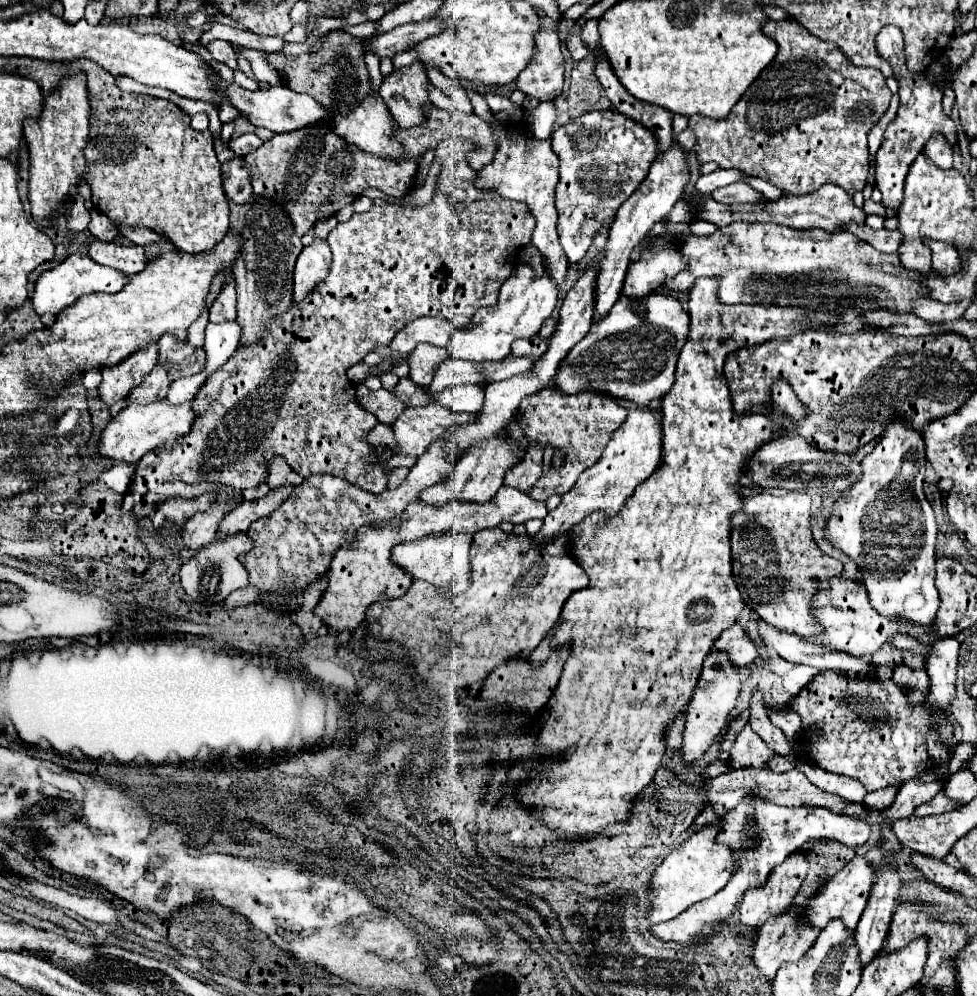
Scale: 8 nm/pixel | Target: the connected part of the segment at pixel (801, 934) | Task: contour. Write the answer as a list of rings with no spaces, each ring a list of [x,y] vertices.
[[[792,904],[792,908],[786,910],[786,914],[778,914],[778,918],[770,918],[770,922],[766,922],[766,926],[760,928],[756,950],[754,950],[754,964],[768,980],[774,980],[776,970],[780,968],[782,962],[800,960],[802,954],[810,948],[810,942],[814,942],[820,934],[820,930],[814,930],[814,926],[804,926],[804,928],[798,926],[798,916],[796,916],[798,912],[802,914],[802,904]]]

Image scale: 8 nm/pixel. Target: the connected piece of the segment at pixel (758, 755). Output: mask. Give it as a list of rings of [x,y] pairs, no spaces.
[[[748,723],[739,733],[730,751],[729,772],[747,766],[769,770],[769,761],[774,754]]]

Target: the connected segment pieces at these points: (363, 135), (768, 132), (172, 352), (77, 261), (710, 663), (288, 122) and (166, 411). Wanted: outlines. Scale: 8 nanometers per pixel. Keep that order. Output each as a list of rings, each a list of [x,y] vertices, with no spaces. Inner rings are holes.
[[[370,96],[348,116],[334,118],[336,132],[364,152],[398,158],[400,144],[392,136],[392,114],[380,96]]]
[[[770,20],[762,26],[764,34],[768,34],[770,38],[774,38],[778,42],[778,56],[760,72],[760,76],[750,84],[750,88],[744,92],[744,96],[736,102],[736,106],[730,110],[728,118],[722,118],[722,120],[714,120],[714,118],[706,118],[706,116],[700,116],[700,114],[694,114],[690,116],[690,122],[688,126],[692,128],[692,132],[696,134],[696,144],[694,144],[694,150],[698,154],[698,162],[700,164],[706,164],[706,162],[716,162],[720,168],[736,168],[736,170],[742,170],[742,172],[748,172],[748,174],[754,174],[758,178],[766,178],[770,184],[786,190],[786,194],[810,194],[810,192],[816,192],[824,182],[832,182],[832,184],[840,184],[848,194],[854,194],[856,190],[862,190],[864,184],[866,184],[866,178],[868,178],[868,142],[866,142],[866,136],[870,132],[870,128],[882,118],[882,114],[888,110],[888,104],[890,104],[890,98],[892,98],[892,92],[888,90],[886,86],[886,78],[880,70],[876,68],[858,68],[854,66],[846,54],[842,54],[842,50],[838,50],[838,46],[834,46],[832,42],[822,42],[820,38],[814,38],[804,26],[798,26],[798,22],[794,20]]]
[[[164,334],[158,340],[158,352],[160,358],[166,362],[172,362],[170,378],[178,380],[182,376],[194,376],[204,370],[206,366],[206,352],[202,346],[192,346],[190,342],[178,342],[178,338],[170,338],[170,334]]]
[[[70,254],[62,264],[58,264],[52,270],[42,272],[42,276],[36,280],[36,292],[32,298],[34,310],[42,314],[60,314],[66,306],[72,306],[78,298],[94,292],[108,292],[114,294],[122,290],[122,286],[130,282],[128,274],[122,274],[120,270],[114,270],[110,266],[102,266],[94,262],[90,256],[80,256],[80,254]]]
[[[714,652],[704,658],[704,668],[700,672],[694,696],[686,710],[686,730],[684,730],[684,744],[682,744],[682,758],[686,762],[692,762],[694,758],[700,758],[712,744],[714,736],[724,728],[724,720],[728,712],[734,708],[740,686],[752,678],[752,666],[732,666],[724,652]]]
[[[218,78],[218,82],[220,82],[220,88],[226,92],[226,96],[230,98],[230,102],[240,112],[244,112],[254,126],[264,126],[272,132],[290,132],[290,130],[298,130],[298,128],[304,128],[304,126],[310,126],[314,122],[328,118],[326,110],[314,98],[310,98],[308,94],[298,94],[284,84],[272,86],[268,90],[250,92],[250,90],[240,88],[236,82],[224,82],[222,78]]]
[[[196,396],[190,400],[190,402],[184,402],[182,406],[170,406],[170,402],[166,402],[166,398],[156,398],[154,402],[146,402],[146,404],[140,404],[140,402],[132,402],[128,408],[120,410],[118,416],[112,418],[110,426],[106,426],[106,430],[102,432],[102,442],[100,442],[100,454],[106,456],[106,458],[112,458],[112,460],[122,460],[122,462],[136,462],[140,460],[146,452],[158,448],[158,446],[166,446],[166,442],[174,442],[178,436],[184,436],[190,432],[194,420],[198,418],[198,414],[194,412],[192,404],[194,404]]]

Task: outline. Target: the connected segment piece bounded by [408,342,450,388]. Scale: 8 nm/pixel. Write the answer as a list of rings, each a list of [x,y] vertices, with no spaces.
[[[426,342],[418,344],[416,350],[410,354],[410,378],[422,386],[422,388],[428,388],[430,382],[432,382],[432,376],[434,376],[434,368],[446,360],[450,356],[450,352],[446,348],[436,348],[436,346],[430,346]]]

